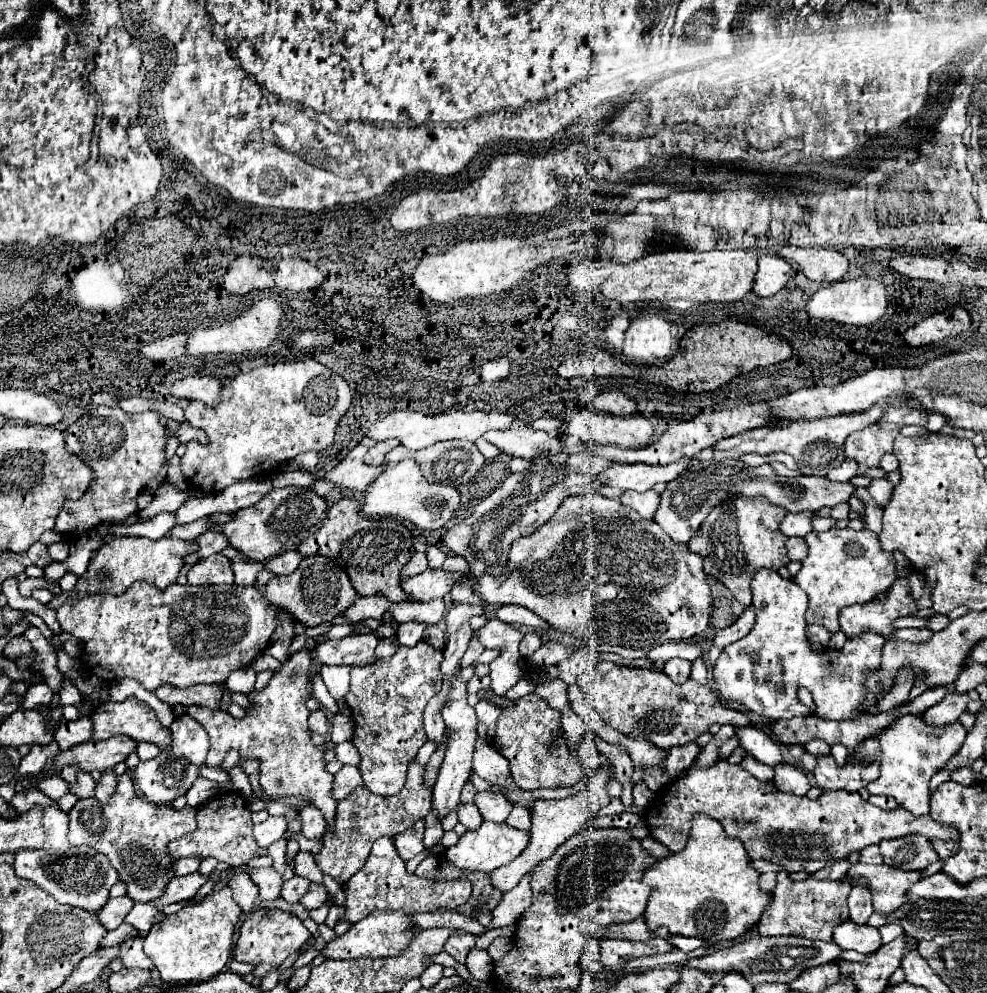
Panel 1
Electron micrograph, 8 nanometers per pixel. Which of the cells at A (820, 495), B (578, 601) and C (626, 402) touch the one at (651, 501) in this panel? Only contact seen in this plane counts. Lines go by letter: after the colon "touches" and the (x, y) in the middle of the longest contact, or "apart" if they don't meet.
A: touches (657, 506)
B: touches (635, 510)
C: apart

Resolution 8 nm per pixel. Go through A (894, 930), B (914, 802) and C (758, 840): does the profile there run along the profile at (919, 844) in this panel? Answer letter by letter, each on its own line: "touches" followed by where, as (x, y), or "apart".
A: apart
B: apart
C: touches (905, 836)

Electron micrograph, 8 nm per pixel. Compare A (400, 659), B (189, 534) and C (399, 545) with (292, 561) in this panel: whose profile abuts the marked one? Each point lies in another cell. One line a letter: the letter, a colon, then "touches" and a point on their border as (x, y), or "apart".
A: apart
B: apart
C: touches (299, 553)

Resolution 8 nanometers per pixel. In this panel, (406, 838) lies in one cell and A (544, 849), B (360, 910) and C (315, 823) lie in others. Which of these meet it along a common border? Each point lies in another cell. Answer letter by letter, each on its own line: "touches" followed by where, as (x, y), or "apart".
A: apart
B: touches (397, 852)
C: apart

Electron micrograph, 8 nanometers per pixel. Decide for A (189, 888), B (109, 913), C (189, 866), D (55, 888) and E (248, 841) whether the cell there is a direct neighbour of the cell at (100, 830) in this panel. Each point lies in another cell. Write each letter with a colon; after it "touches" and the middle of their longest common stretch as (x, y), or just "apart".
A: touches (161, 891)
B: touches (130, 896)
C: touches (169, 869)
D: touches (100, 852)
E: touches (181, 836)

